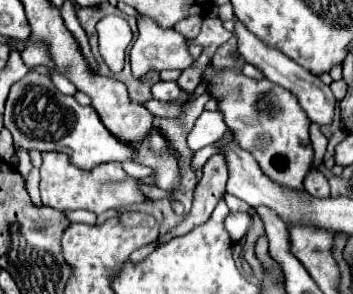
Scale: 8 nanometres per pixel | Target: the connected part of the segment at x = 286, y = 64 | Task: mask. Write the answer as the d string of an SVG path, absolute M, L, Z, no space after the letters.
M237 21L237 27L235 27L235 35L239 39L239 53L247 59L247 63L251 63L253 67L257 67L269 81L293 91L297 97L299 97L299 103L303 107L303 111L307 113L307 117L317 123L317 125L327 125L331 123L333 119L333 109L337 105L337 99L333 97L331 89L321 83L319 77L315 77L311 71L305 71L301 65L293 63L287 55L283 55L279 49L273 49L269 45L265 45L263 41L259 41L255 35L251 35L243 23Z

